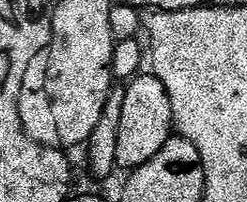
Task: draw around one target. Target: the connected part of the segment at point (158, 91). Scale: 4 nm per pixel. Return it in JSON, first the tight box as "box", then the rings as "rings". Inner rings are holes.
{"box":[115,75,175,171],"rings":[[[138,75],[124,86],[124,90],[123,115],[119,122],[119,148],[115,150],[115,155],[118,170],[132,171],[143,167],[147,159],[155,159],[155,155],[159,155],[163,143],[174,136],[175,126],[169,92],[158,77]]]}

